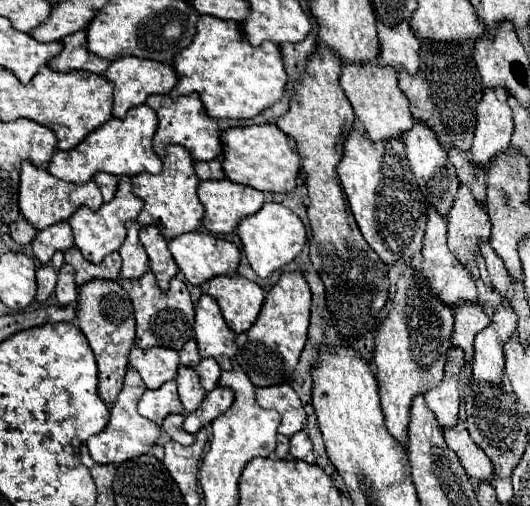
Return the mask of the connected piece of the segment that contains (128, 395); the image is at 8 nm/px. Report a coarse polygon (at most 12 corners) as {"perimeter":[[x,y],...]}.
{"perimeter":[[133,367],[111,419],[87,439],[95,463],[123,463],[149,453],[159,425],[141,417],[145,391]]}

